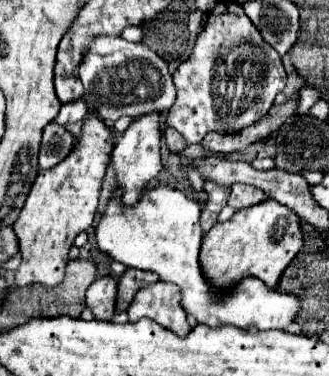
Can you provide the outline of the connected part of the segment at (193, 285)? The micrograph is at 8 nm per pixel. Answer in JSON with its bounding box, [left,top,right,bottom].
[96,185,302,329]

